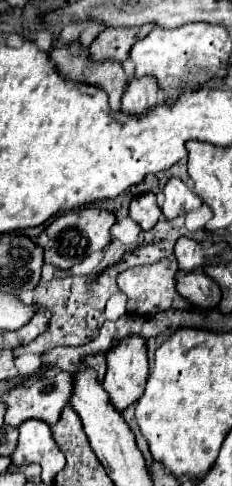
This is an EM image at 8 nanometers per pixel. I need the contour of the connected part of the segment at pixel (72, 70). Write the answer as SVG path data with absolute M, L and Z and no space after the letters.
M79 41L61 45L61 47L53 47L51 59L65 77L69 77L73 81L83 79L91 85L105 89L109 95L111 109L113 111L121 109L121 91L125 89L127 75L119 61L91 59L89 49L81 47Z

